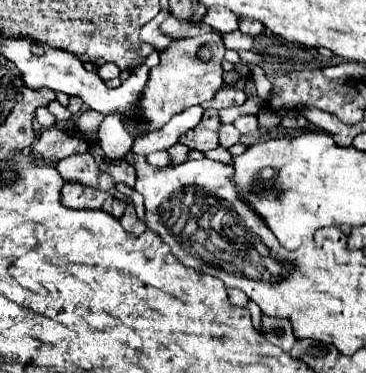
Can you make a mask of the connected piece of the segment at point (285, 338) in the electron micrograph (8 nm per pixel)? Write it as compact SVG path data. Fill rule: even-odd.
M263 317L263 333L265 337L281 347L283 351L289 351L293 345L295 345L295 335L293 335L293 329L291 329L291 323L289 321L283 321L283 319L273 319L273 317Z

